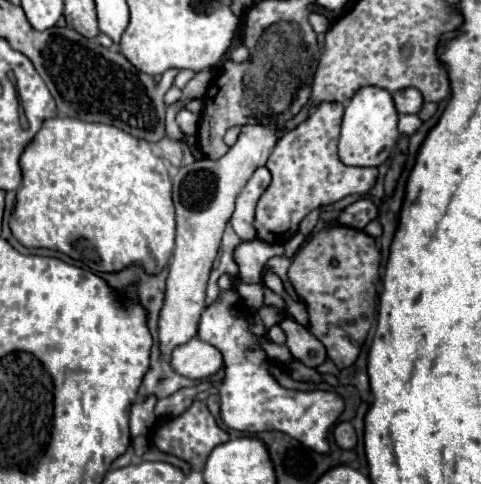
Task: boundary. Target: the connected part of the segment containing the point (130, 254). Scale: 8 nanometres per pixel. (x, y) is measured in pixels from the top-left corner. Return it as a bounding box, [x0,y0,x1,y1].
[10,118,176,274]

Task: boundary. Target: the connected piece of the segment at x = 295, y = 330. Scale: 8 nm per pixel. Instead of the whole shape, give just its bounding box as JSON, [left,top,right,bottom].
[278,312,326,368]

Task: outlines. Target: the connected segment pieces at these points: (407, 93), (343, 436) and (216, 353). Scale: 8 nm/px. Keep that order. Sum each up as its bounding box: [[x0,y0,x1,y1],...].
[[392,88,424,114],[334,422,356,450],[170,336,224,380]]

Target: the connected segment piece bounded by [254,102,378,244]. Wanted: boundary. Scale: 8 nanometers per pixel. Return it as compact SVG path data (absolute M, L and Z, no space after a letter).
M322 102L316 110L312 110L312 114L298 124L294 130L288 130L278 144L274 146L270 158L268 158L268 168L272 174L272 182L266 188L266 192L260 196L258 206L256 206L256 218L254 218L254 228L256 228L256 236L262 242L268 244L286 244L294 234L296 228L300 224L300 220L312 212L314 208L320 206L328 206L338 202L340 198L348 196L348 194L366 194L370 192L370 188L376 184L378 178L378 170L376 168L352 168L340 162L338 158L338 136L340 136L340 122L342 122L342 114L344 108L338 102Z

